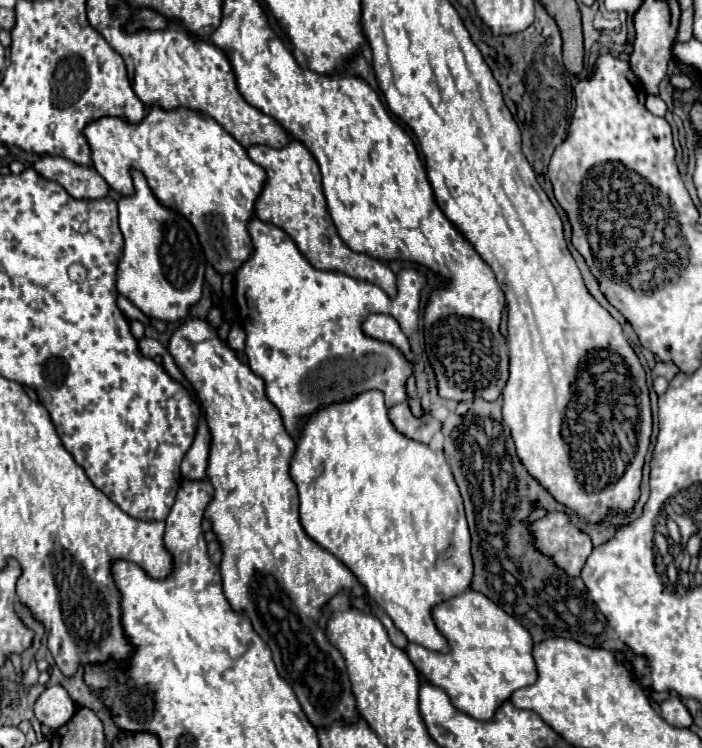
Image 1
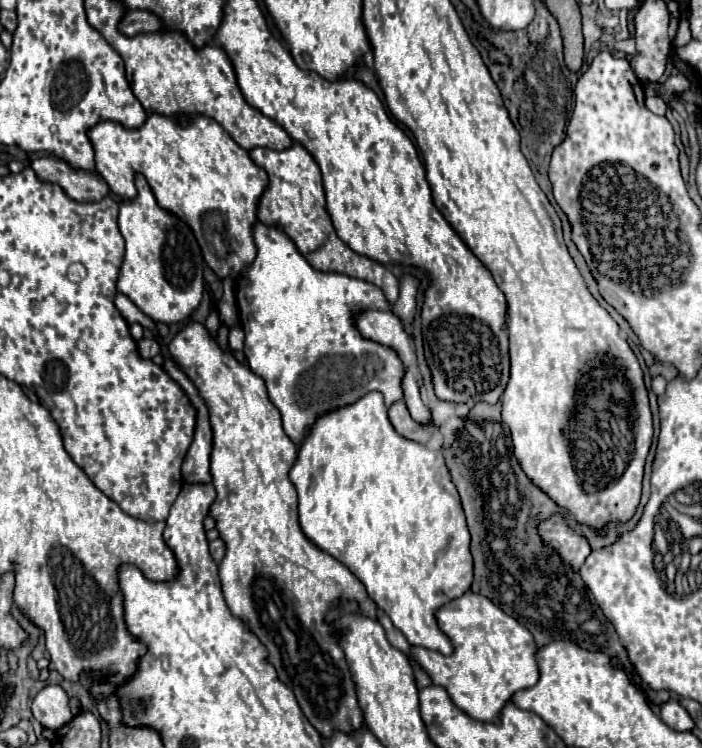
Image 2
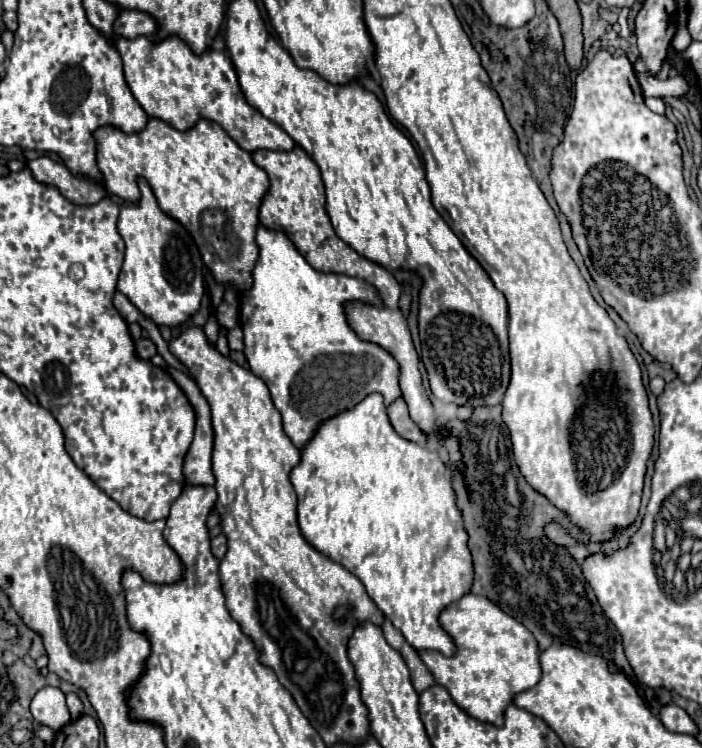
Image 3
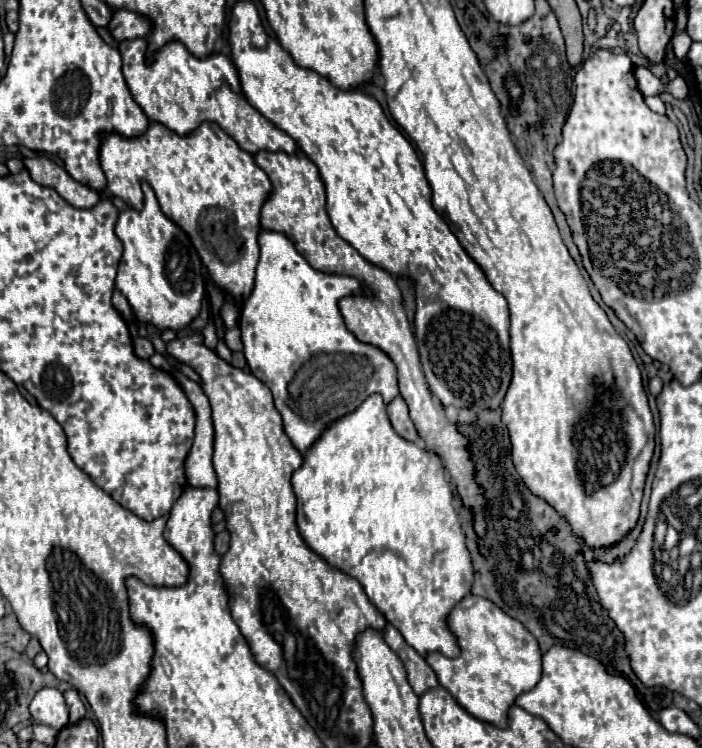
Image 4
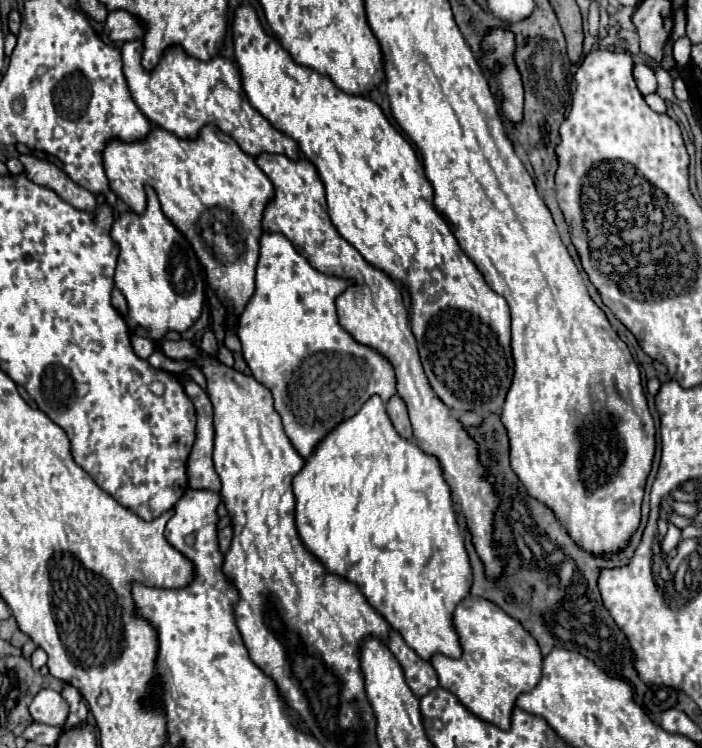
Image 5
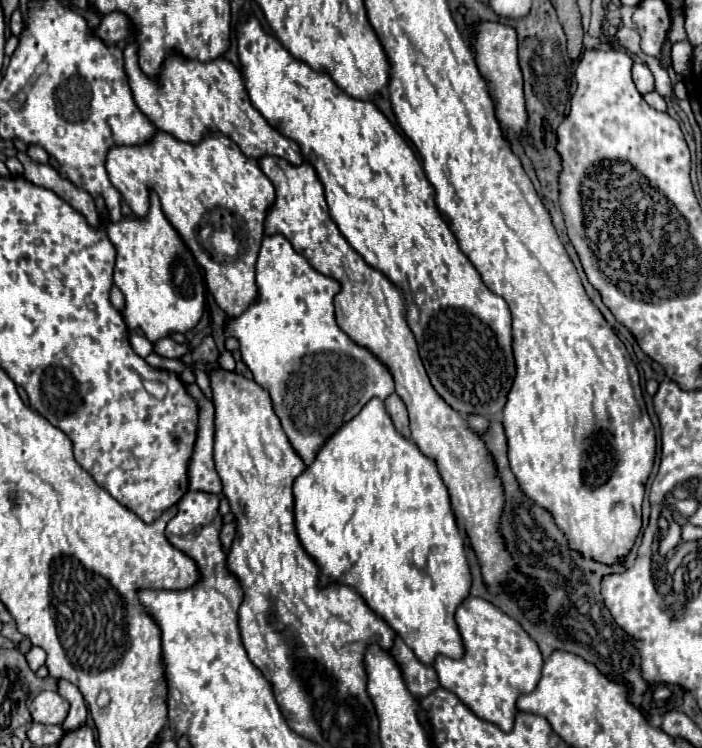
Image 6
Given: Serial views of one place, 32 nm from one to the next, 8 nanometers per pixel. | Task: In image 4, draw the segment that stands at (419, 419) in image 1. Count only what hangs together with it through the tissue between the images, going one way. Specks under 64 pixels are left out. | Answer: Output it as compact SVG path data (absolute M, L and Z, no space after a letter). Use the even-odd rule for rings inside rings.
M396 396L396 398L388 404L388 416L390 416L390 422L392 422L394 430L396 430L402 438L406 438L406 440L416 442L416 444L422 446L422 438L418 436L416 426L412 424L412 420L410 420L410 416L408 416L408 406L406 406L406 402L402 400L402 396Z

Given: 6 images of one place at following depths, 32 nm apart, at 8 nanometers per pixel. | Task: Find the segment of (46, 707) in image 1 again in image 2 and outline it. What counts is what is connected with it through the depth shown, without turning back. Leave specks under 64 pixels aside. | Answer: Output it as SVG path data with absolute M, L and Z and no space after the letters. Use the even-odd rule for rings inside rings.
M46 686L32 702L34 718L48 730L58 730L72 720L70 698L62 686Z

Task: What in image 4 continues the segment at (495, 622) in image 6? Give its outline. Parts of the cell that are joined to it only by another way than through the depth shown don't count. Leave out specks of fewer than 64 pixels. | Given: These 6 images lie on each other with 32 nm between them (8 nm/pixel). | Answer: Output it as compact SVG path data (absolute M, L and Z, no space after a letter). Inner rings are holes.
M468 594L446 616L448 630L460 646L458 658L428 654L424 660L436 672L438 684L444 686L466 712L482 722L506 728L506 712L518 694L534 688L542 676L542 654L534 636L506 616L494 602Z

